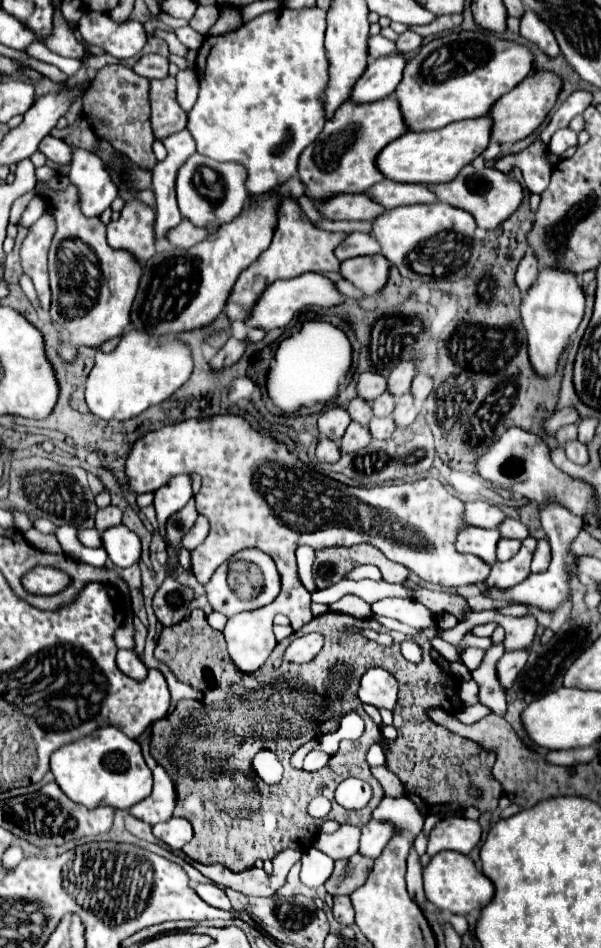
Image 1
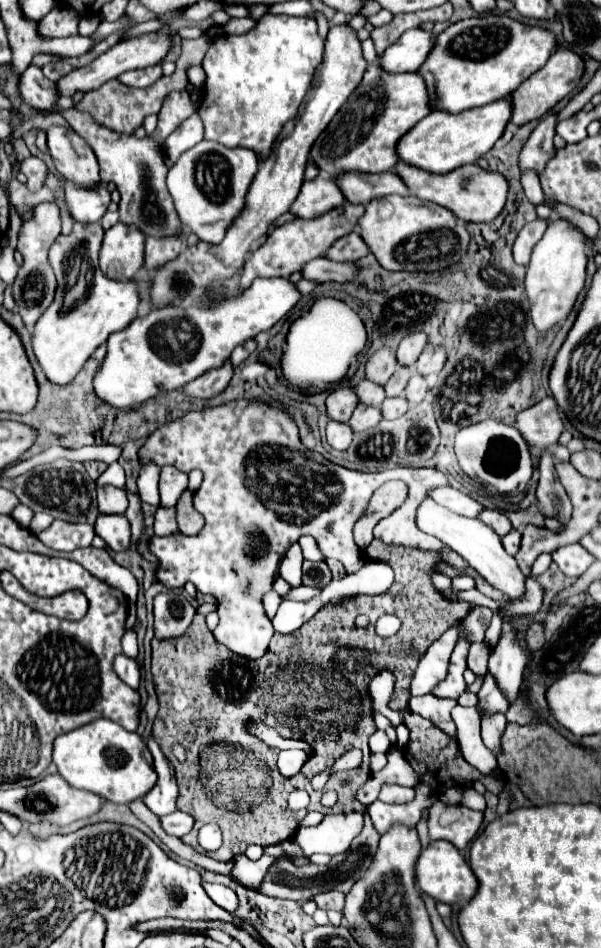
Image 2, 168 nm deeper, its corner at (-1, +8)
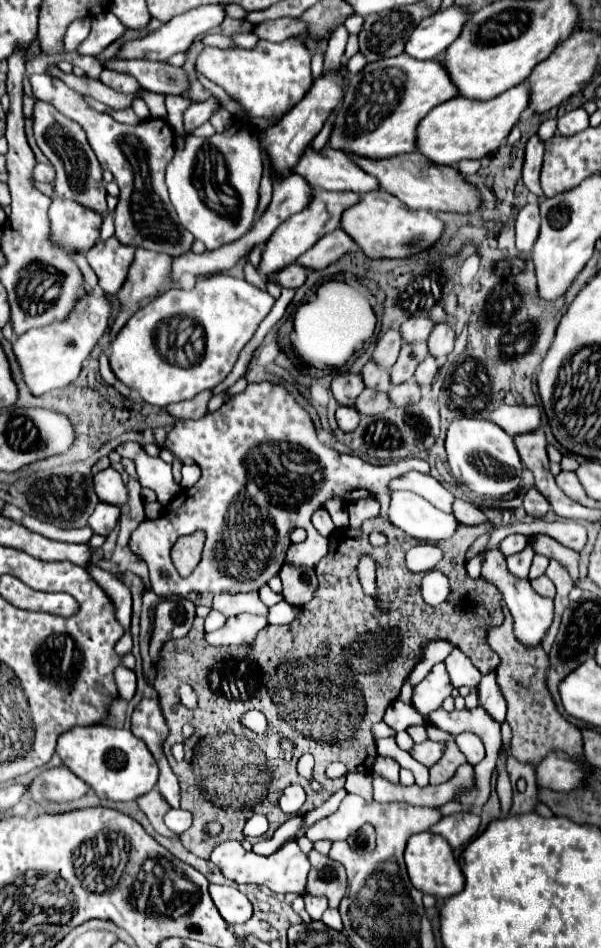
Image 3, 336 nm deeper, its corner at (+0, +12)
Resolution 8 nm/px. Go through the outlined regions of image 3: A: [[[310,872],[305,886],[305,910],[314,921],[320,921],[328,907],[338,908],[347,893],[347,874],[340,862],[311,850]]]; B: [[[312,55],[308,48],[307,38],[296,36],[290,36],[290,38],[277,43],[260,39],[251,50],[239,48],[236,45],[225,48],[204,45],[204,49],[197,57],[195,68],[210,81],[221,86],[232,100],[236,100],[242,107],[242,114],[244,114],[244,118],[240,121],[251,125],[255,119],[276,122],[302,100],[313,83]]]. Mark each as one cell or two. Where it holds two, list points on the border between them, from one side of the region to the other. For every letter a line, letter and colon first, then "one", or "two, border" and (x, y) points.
A: two, border (307, 895), (323, 895), (328, 900), (329, 906)
B: one

